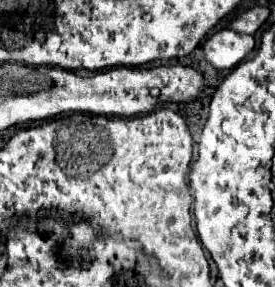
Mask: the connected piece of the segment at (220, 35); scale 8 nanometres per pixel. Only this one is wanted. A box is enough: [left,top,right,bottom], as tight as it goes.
[204,28,254,70]

